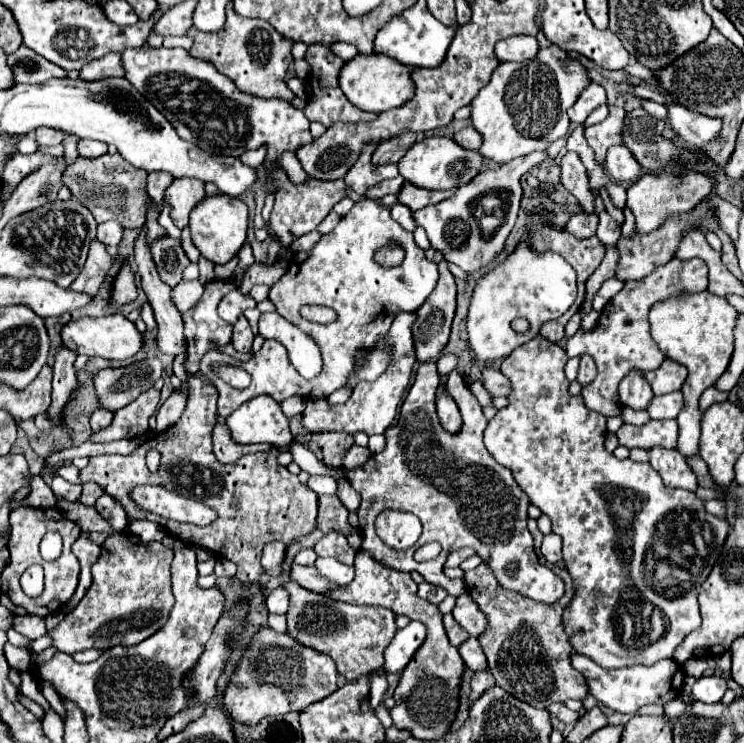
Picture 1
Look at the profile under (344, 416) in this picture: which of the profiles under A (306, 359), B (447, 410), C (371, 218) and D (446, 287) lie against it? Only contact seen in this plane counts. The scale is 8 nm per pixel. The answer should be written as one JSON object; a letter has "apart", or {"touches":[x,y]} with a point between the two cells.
{"A":"apart","B":"apart","C":{"touches":[390,351]},"D":{"touches":[415,320]}}

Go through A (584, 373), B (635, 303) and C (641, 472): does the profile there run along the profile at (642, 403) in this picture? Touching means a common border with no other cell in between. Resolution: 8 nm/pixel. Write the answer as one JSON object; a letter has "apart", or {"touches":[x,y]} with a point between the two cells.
{"A":"apart","B":{"touches":[622,380]},"C":"apart"}

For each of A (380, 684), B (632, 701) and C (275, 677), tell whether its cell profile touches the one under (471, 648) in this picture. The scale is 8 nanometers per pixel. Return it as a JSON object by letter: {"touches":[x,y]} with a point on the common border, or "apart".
{"A":"apart","B":"apart","C":"apart"}

